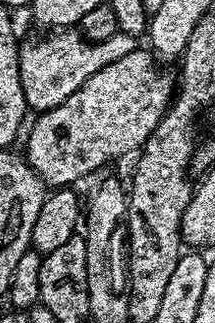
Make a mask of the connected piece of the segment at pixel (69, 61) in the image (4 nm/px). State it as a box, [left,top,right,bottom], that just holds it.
[19,30,136,113]

